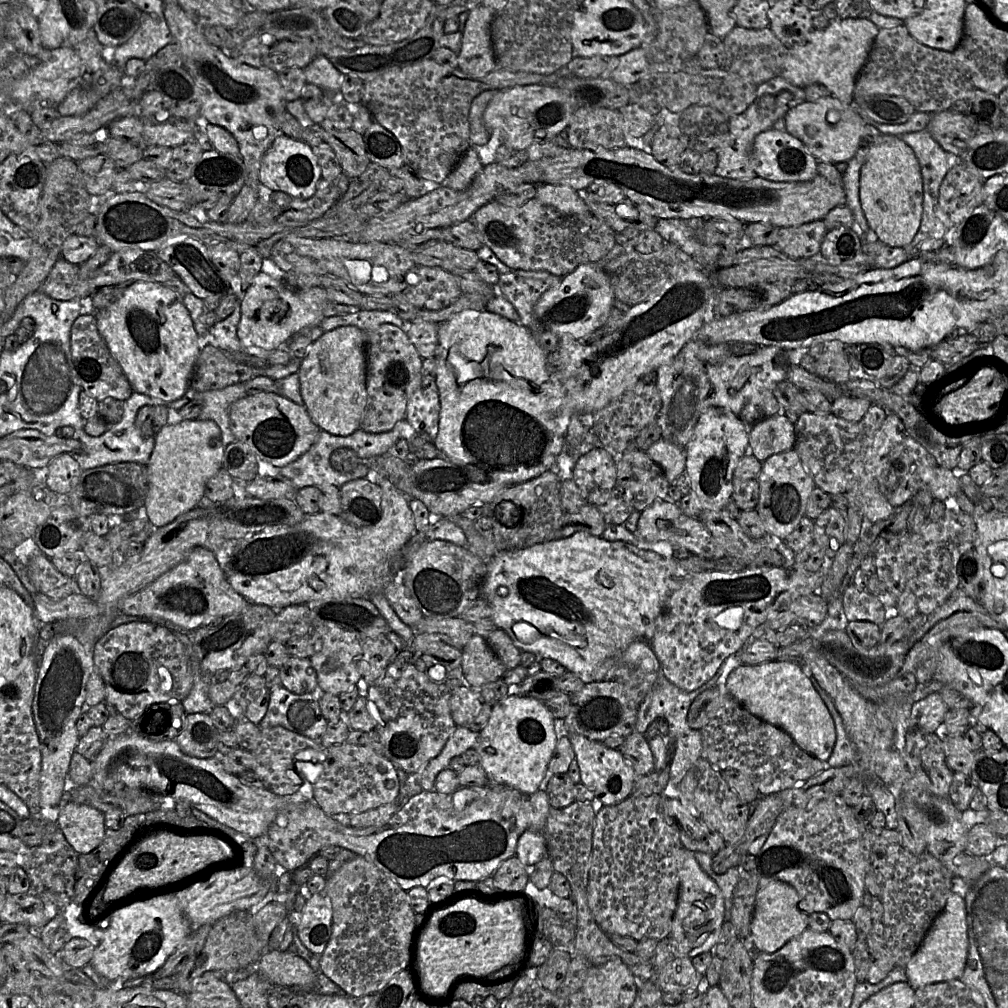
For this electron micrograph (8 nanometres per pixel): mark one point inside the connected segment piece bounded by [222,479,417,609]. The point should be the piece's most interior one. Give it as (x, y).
(323, 557)

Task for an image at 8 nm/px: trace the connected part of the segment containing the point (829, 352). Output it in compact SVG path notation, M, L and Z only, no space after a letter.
M834 341L824 343L827 350L816 360L816 375L835 382L843 383L852 379L852 367L844 353L845 344Z

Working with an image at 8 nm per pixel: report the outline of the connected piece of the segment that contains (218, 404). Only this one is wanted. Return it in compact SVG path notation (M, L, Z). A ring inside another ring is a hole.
M237 383L222 389L197 394L202 401L202 410L197 419L211 420L217 424L224 447L234 442L235 436L229 424L229 411L235 401L247 395L244 384Z

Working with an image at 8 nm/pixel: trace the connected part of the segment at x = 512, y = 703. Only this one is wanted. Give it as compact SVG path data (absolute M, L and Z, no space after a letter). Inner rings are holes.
M511 692L492 706L489 720L479 732L478 743L474 749L479 757L478 765L485 772L489 783L504 785L524 794L533 794L539 790L540 783L545 777L556 741L554 717L544 702L518 692Z

